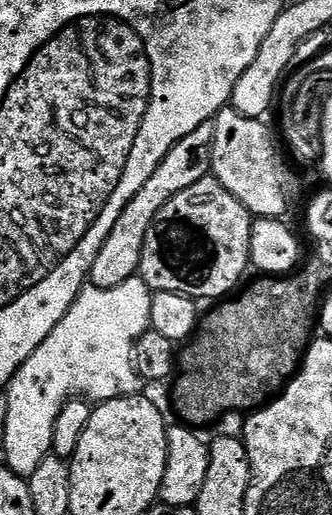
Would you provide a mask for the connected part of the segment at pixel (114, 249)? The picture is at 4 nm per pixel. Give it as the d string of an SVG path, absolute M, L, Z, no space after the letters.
M211 122L203 123L194 133L182 137L166 153L166 157L150 173L150 181L134 193L128 208L118 217L110 237L102 245L102 249L96 255L90 276L91 286L102 289L114 289L114 285L122 285L122 281L133 278L140 270L142 261L142 249L146 245L146 233L150 233L152 218L170 201L172 196L182 189L190 189L190 185L198 185L198 181L209 178L212 175L212 146L214 145L214 126Z

